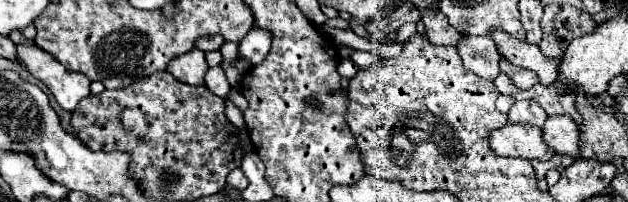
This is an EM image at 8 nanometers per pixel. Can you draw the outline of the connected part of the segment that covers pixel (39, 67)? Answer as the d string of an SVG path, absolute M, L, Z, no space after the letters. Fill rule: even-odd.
M18 45L18 53L22 53L22 65L50 89L62 109L74 111L78 101L90 95L90 79L82 77L82 73L70 73L40 47Z

